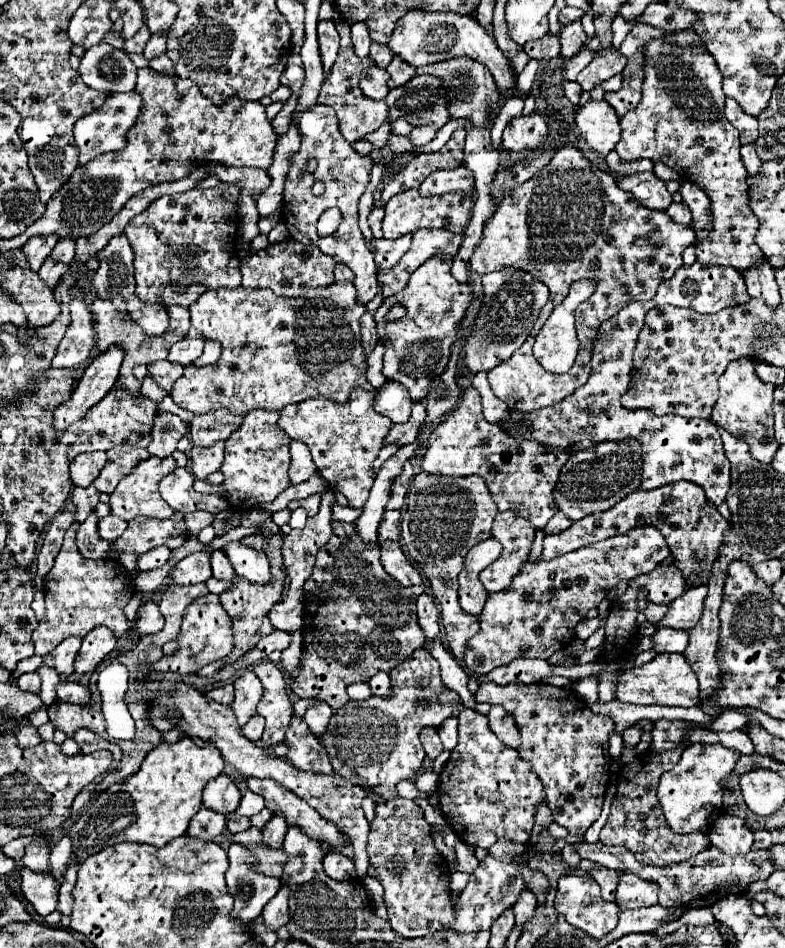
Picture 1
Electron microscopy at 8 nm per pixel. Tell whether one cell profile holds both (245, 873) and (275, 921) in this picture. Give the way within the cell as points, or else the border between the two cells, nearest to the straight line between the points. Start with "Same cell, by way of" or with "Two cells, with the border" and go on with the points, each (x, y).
Two cells, with the border (262, 915), (263, 908), (266, 907), (266, 905), (269, 903), (269, 900), (272, 900), (275, 897), (275, 894), (279, 892), (281, 884), (283, 882)

